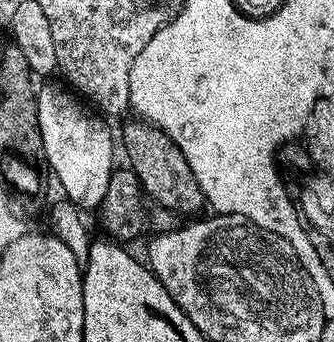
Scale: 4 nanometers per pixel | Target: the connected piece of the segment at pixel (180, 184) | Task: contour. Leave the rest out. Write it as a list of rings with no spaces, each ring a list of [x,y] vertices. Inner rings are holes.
[[[135,119],[123,127],[120,145],[126,148],[129,168],[140,179],[142,192],[151,202],[154,200],[170,213],[198,215],[203,212],[201,209],[206,205],[206,196],[200,191],[200,183],[196,183],[196,175],[192,175],[192,167],[188,167],[188,159],[184,159],[180,147],[176,147],[173,137],[168,136],[166,130],[149,121]]]

